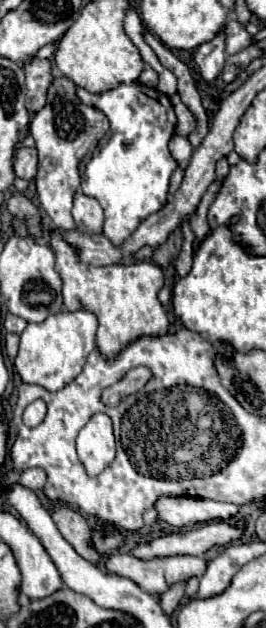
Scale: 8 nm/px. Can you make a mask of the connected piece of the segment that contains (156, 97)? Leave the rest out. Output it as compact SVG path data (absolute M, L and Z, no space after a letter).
M117 84L101 94L91 94L85 88L77 90L77 96L97 106L111 122L109 140L99 146L83 170L81 192L95 198L105 210L103 234L119 246L149 214L161 210L167 202L167 190L171 174L177 162L169 154L169 140L175 134L177 118L171 100L155 88L133 84Z

